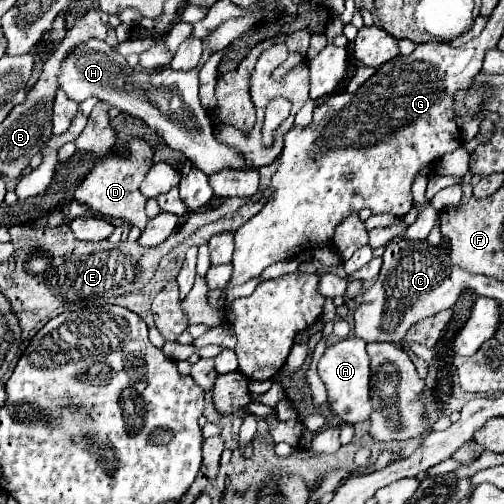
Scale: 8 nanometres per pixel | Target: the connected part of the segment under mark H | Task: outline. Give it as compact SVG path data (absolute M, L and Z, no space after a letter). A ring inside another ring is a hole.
M88 39L66 55L58 73L58 83L60 89L78 103L88 97L98 97L122 113L142 119L164 139L168 147L182 151L206 175L212 175L224 167L246 167L238 151L218 143L212 135L212 123L198 99L198 69L186 73L174 69L156 69L152 73L138 71L132 69L126 59L104 41Z

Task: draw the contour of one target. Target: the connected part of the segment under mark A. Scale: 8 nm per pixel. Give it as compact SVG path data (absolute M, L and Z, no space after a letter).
M346 337L334 341L326 347L320 363L318 375L328 389L328 403L332 413L346 425L354 425L360 421L368 421L372 415L372 401L370 401L370 359L366 353L366 343L356 337Z

